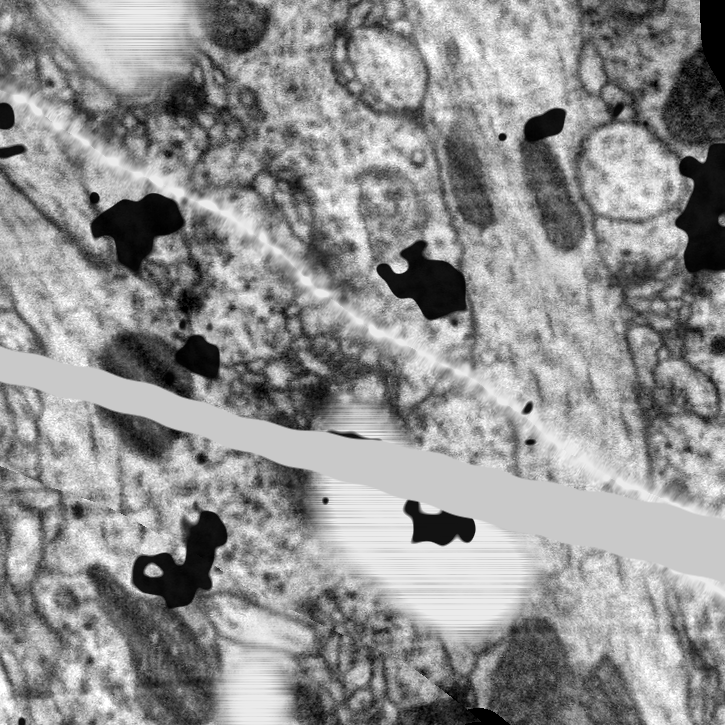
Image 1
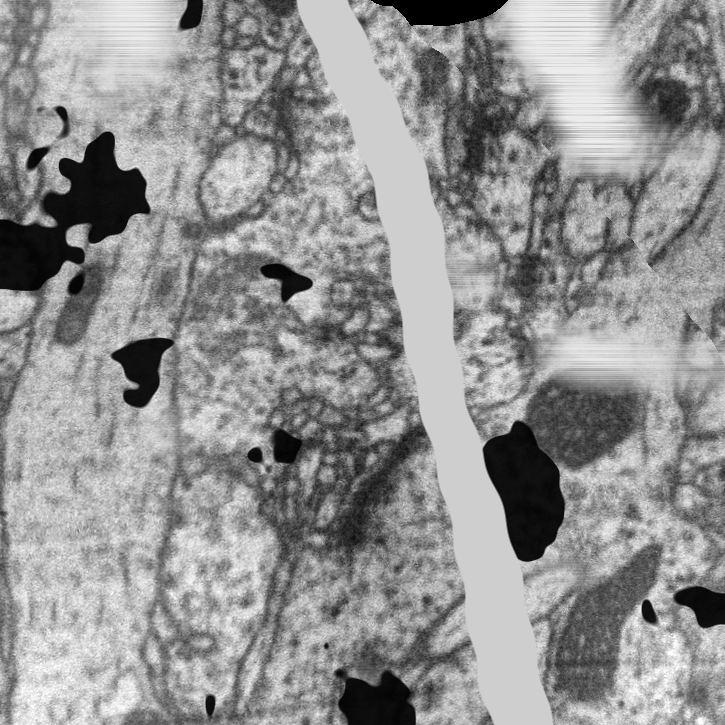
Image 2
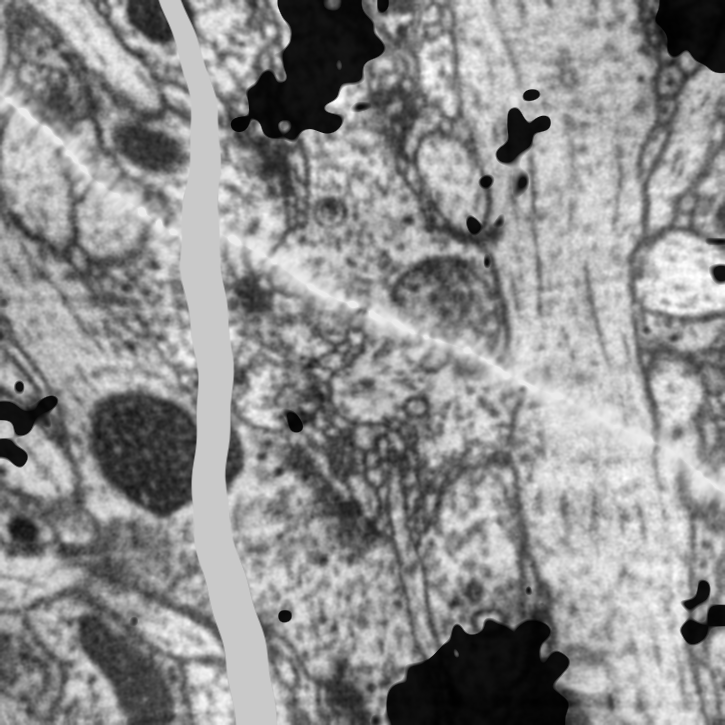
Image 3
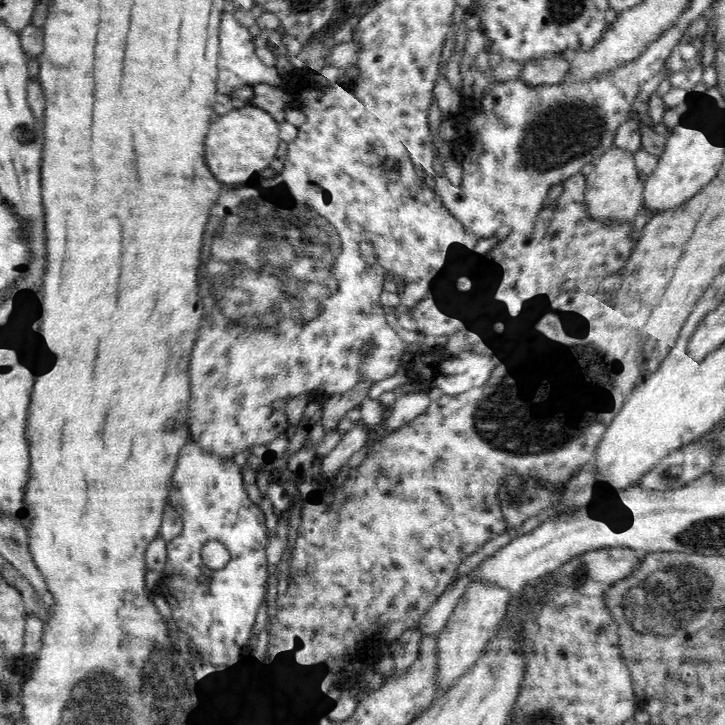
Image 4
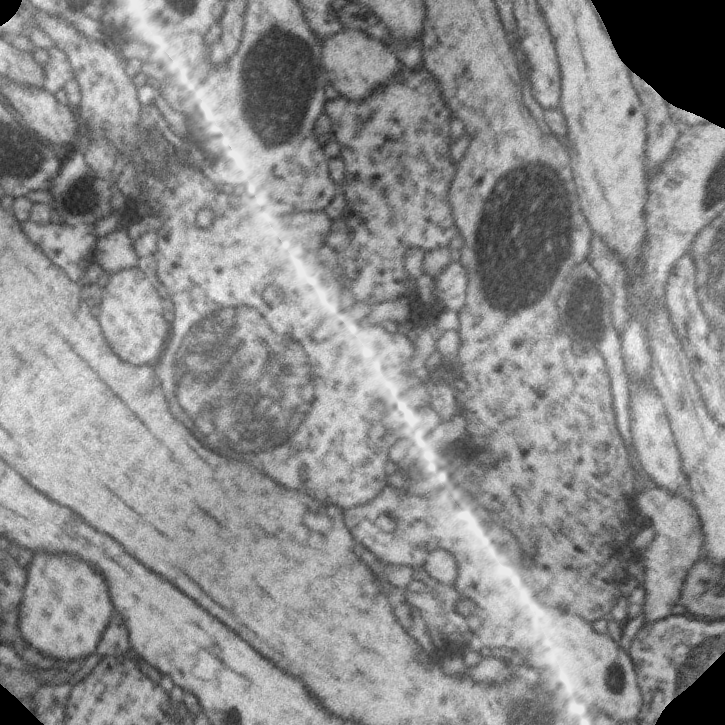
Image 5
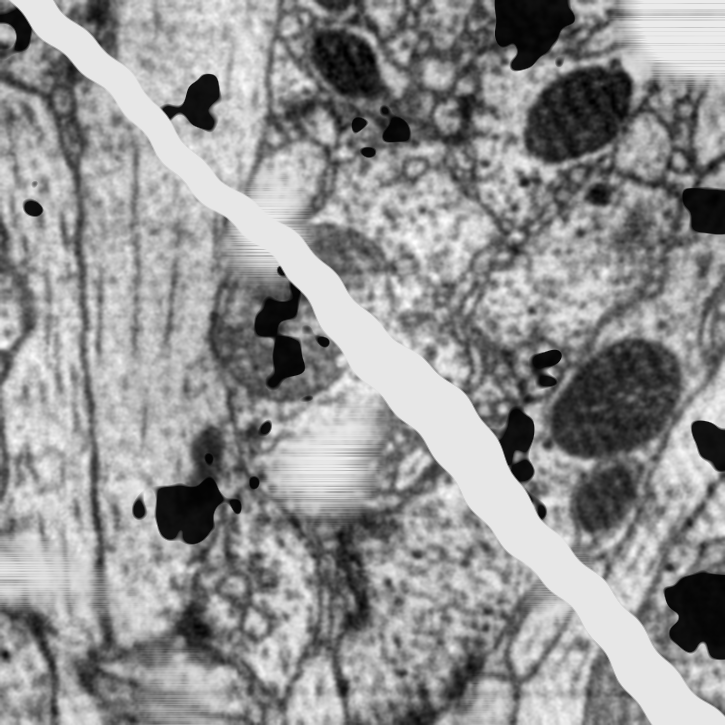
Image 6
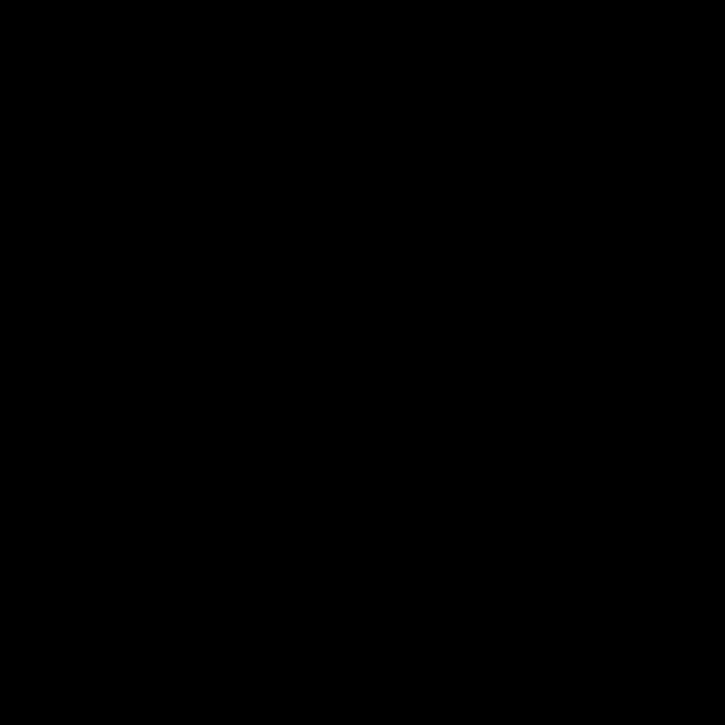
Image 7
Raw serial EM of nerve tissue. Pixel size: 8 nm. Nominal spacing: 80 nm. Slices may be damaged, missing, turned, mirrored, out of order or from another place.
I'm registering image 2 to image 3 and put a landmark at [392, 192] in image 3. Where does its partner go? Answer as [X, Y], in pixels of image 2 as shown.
[304, 189]

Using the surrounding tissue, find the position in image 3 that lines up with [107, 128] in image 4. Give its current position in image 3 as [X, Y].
[582, 168]

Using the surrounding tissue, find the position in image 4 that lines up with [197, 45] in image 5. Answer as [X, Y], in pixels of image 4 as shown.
[538, 43]

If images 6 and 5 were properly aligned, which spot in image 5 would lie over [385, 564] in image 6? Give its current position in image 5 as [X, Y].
[500, 477]

